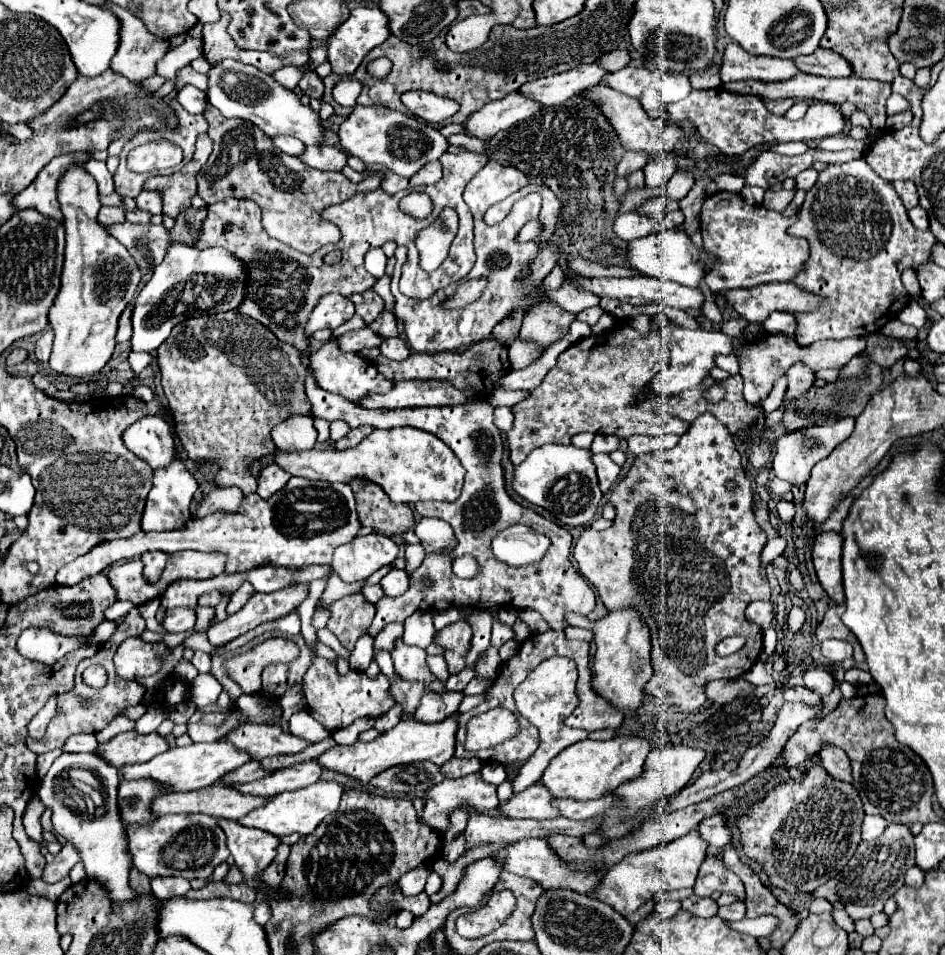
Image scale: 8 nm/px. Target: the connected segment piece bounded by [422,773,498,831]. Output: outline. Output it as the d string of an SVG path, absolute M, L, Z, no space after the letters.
M480 773L460 779L444 779L424 795L422 823L436 831L446 831L450 815L462 805L472 805L480 811L494 811L498 807L496 787L480 779Z

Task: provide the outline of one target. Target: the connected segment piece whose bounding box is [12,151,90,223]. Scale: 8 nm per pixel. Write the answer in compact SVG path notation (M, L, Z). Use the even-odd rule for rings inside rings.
M68 153L68 155L60 155L56 159L52 159L52 163L48 163L48 167L44 167L38 177L32 181L30 187L26 187L24 191L20 191L14 199L12 199L12 207L14 211L24 211L24 209L36 209L38 213L64 223L62 211L60 211L60 203L56 199L56 183L58 177L64 173L64 167L68 167L68 163L74 163L76 159L80 159L82 163L86 163L90 159L90 155L84 153Z

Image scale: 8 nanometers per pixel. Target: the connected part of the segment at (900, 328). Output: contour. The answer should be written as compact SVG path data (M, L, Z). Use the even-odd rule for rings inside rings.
M892 319L892 321L888 321L882 329L880 329L880 333L884 335L884 337L892 337L892 339L916 339L916 327L912 327L912 325L904 325L904 323L900 323L898 319Z

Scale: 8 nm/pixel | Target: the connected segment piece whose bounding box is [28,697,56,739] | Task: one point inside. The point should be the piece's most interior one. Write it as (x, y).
(38, 725)

